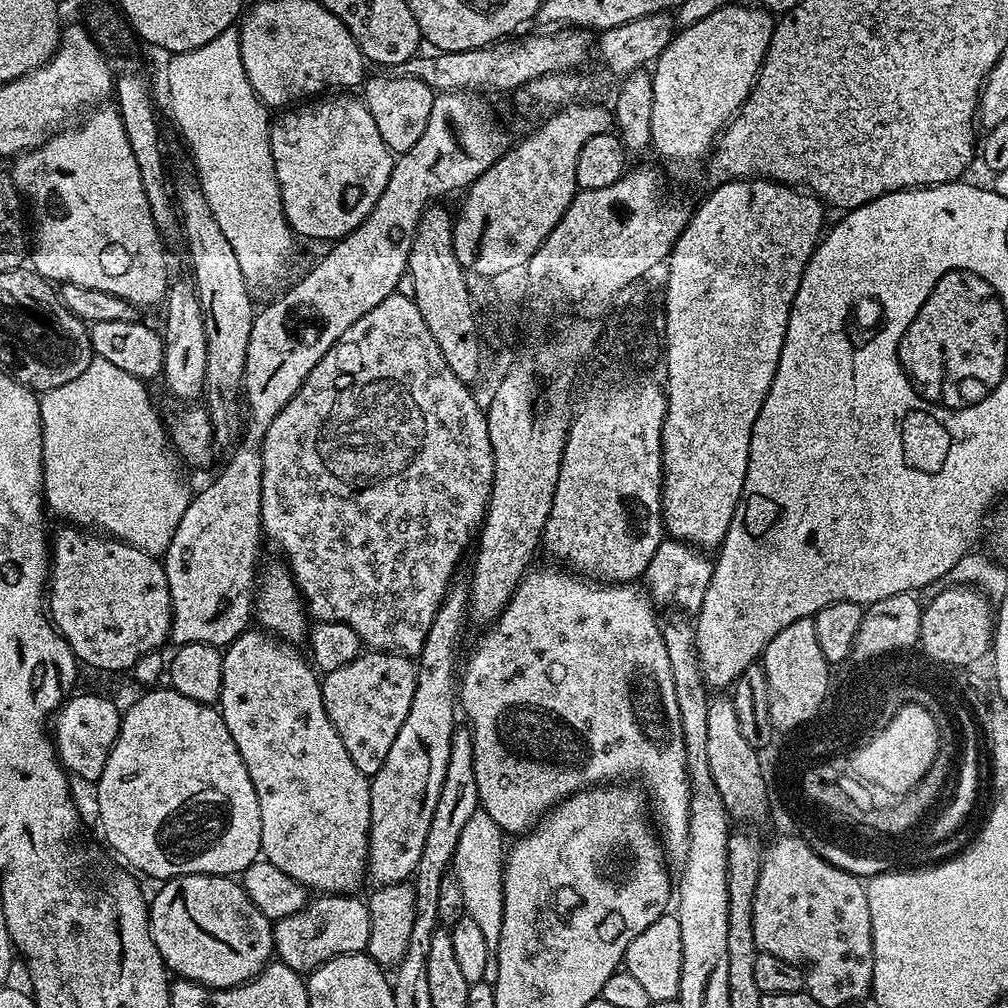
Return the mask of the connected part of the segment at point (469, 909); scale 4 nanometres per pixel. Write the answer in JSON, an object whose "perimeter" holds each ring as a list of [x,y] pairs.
{"perimeter":[[[477,810],[458,837],[458,844],[452,854],[450,865],[451,875],[455,876],[458,886],[462,886],[462,898],[464,899],[464,911],[474,918],[474,923],[482,929],[482,935],[486,938],[486,946],[495,950],[498,946],[498,938],[502,934],[502,910],[504,909],[504,861],[506,859],[506,836],[500,831],[500,827],[483,810]]]}

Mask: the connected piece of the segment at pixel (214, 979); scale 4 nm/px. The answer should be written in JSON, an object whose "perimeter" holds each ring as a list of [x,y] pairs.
{"perimeter":[[[190,874],[165,880],[157,888],[160,889],[157,890],[156,897],[153,900],[151,897],[150,900],[148,925],[154,938],[154,946],[158,946],[158,954],[162,954],[169,973],[211,989],[236,988],[257,976],[273,959],[273,921],[268,920],[266,914],[262,914],[262,910],[254,906],[254,902],[250,902],[250,894],[246,894],[239,879]]]}

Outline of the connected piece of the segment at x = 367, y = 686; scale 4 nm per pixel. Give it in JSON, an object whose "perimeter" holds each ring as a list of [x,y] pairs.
{"perimeter":[[[375,650],[361,651],[360,656],[346,666],[323,673],[320,689],[326,714],[334,730],[338,730],[346,754],[350,754],[354,766],[364,776],[371,778],[382,770],[386,754],[390,754],[390,746],[394,738],[398,738],[402,722],[406,722],[410,702],[414,702],[416,674],[417,669],[409,657]]]}

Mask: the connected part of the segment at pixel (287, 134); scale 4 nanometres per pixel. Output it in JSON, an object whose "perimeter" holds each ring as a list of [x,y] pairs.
{"perimeter":[[[328,94],[303,106],[281,111],[277,116],[280,117],[277,120],[275,117],[270,124],[272,157],[288,225],[297,237],[309,236],[312,240],[335,242],[341,236],[350,235],[371,214],[378,198],[382,198],[394,163],[394,154],[386,142],[382,142],[382,134],[378,134],[378,125],[370,118],[370,110],[363,99],[356,97],[355,100],[352,94]]]}

